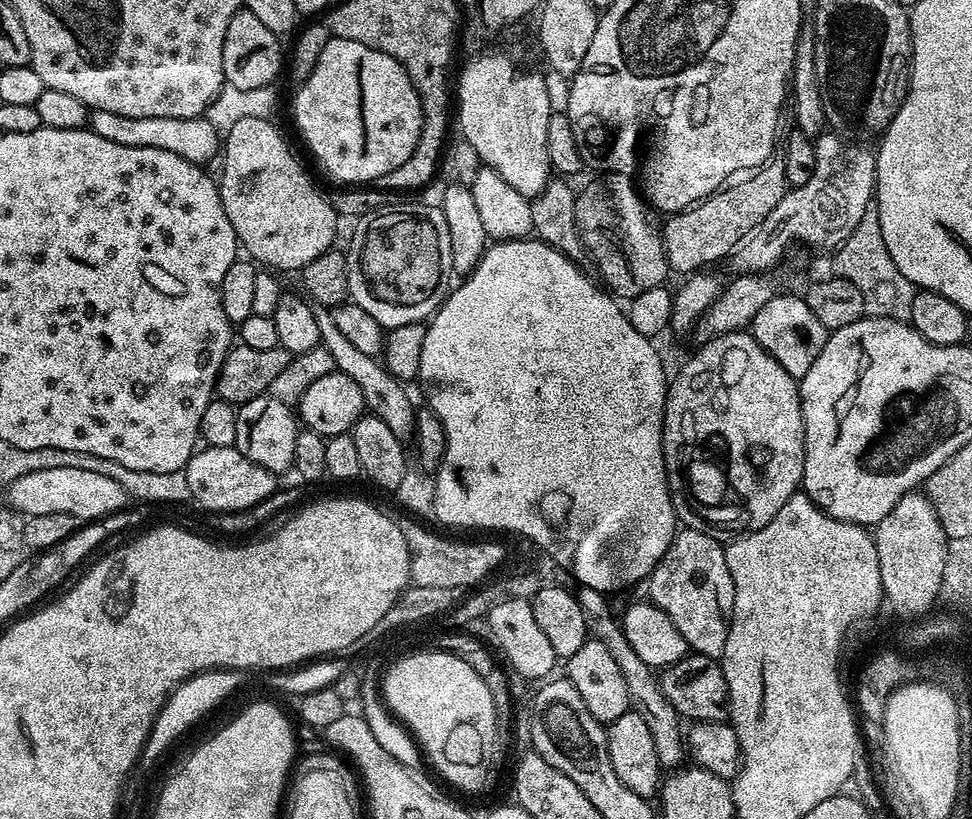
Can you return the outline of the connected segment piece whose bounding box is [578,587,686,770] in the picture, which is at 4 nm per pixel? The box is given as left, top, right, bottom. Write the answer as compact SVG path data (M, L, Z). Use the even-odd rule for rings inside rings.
M581 587L578 592L578 599L580 601L580 605L582 606L582 614L586 618L586 626L588 627L588 634L591 639L597 640L598 642L602 642L606 646L606 650L610 650L610 654L614 654L614 662L618 662L618 670L622 674L622 678L626 682L626 690L628 691L628 698L629 701L634 705L635 711L642 713L642 715L646 718L646 726L650 726L650 734L654 734L654 750L658 750L658 762L660 763L661 769L664 770L676 770L681 767L685 763L686 760L686 744L685 741L682 739L682 732L680 736L680 728L678 725L676 725L676 720L678 721L678 714L674 710L674 706L670 706L670 702L668 701L665 696L660 692L660 682L657 676L657 673L651 668L649 664L646 662L642 662L642 658L638 658L638 654L634 654L634 646L630 646L630 642L626 640L626 636L624 634L624 629L621 627L621 625L618 623L618 616L616 613L616 616L614 613L612 613L612 608L610 605L608 605L609 597L605 595L603 592L599 592L598 590L594 590L593 588L586 588Z

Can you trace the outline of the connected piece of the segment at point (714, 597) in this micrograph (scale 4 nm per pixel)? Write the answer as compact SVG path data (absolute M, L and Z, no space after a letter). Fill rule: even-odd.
M681 527L672 544L666 550L663 558L656 563L646 587L650 595L651 603L656 604L678 626L682 638L686 638L689 649L701 656L713 658L723 657L726 646L726 634L728 626L732 623L732 611L734 610L734 578L730 578L730 566L726 566L725 545L715 540L713 533L699 528Z

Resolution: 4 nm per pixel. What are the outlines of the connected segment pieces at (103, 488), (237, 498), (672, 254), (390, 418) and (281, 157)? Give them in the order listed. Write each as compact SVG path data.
M54 466L46 470L34 470L22 478L7 485L6 492L12 499L17 513L24 512L25 517L38 514L70 514L80 522L102 520L106 516L119 512L129 503L128 493L114 482L114 478L106 478L106 474L94 474L94 470L82 470L74 466Z
M201 447L192 453L192 457L188 459L187 468L183 469L186 476L186 482L189 483L191 499L200 503L202 507L209 508L212 514L226 512L242 512L248 508L254 507L258 503L262 503L269 495L278 488L276 483L277 477L266 471L262 466L258 466L254 462L250 462L250 458L246 458L238 449L234 448L209 448Z
M769 158L749 175L752 176L749 180L736 185L733 183L721 191L714 192L707 200L701 200L691 208L685 208L683 212L673 212L663 221L664 253L673 273L699 273L707 264L716 264L727 256L728 259L735 257L738 249L751 240L762 222L766 222L770 210L774 210L774 206L782 202L790 187L784 160L776 159Z
M312 304L316 309L314 319L318 321L318 334L320 335L320 344L326 350L330 350L339 371L345 372L350 378L354 378L354 382L358 382L358 390L362 390L362 398L366 401L367 407L370 409L371 415L382 418L382 422L386 422L386 426L390 426L390 430L394 430L394 434L401 440L407 441L413 435L416 426L417 405L412 405L412 400L408 397L408 392L403 383L397 380L395 376L390 375L388 369L375 356L367 356L362 354L341 333L335 325L335 318L331 311L320 312L320 304Z
M242 118L238 126L227 132L222 140L224 169L218 175L218 187L226 218L230 218L230 226L234 226L234 234L243 251L245 248L249 252L245 253L265 269L275 270L277 273L295 273L314 262L318 254L329 251L335 245L332 243L336 240L338 217L332 209L331 199L327 195L323 196L312 185L307 170L300 165L299 158L292 153L291 146L284 141L283 134L272 123L271 119Z

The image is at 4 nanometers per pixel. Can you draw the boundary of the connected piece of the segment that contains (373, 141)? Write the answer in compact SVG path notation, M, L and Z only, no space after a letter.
M332 36L319 45L316 64L307 80L296 92L296 124L304 135L316 160L344 186L368 186L390 174L410 154L414 154L420 132L424 129L424 111L420 95L412 84L406 69L394 57L360 42Z

